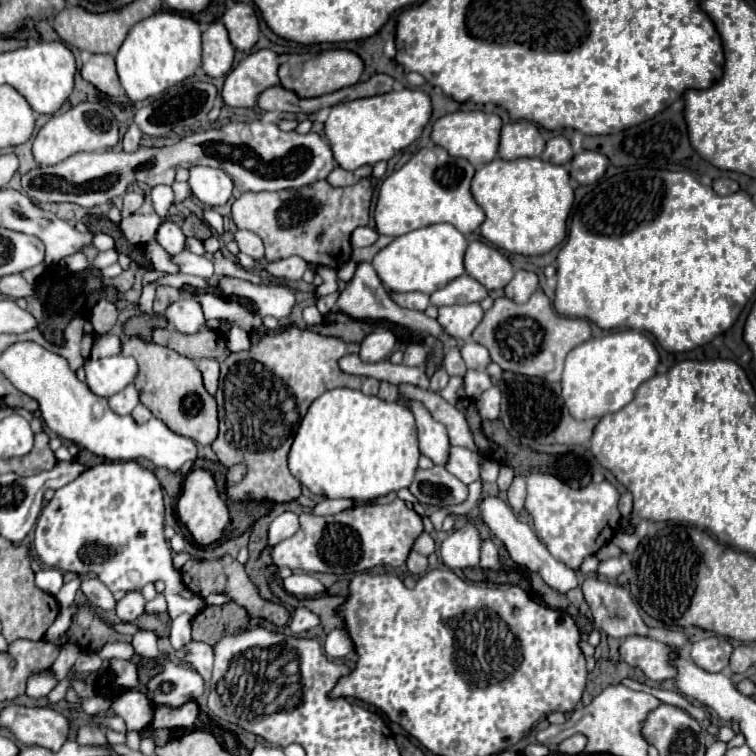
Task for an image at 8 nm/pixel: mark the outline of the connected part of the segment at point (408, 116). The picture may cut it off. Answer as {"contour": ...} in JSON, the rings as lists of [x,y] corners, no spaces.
{"contour":[[[403,88],[371,98],[343,102],[331,108],[325,122],[325,136],[331,144],[337,164],[345,170],[357,170],[365,164],[391,160],[403,148],[413,144],[431,118],[431,98],[417,88]]]}

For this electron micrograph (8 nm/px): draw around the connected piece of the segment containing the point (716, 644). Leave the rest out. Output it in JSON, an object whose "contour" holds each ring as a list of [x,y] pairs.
{"contour":[[[713,636],[713,638],[693,642],[689,650],[689,658],[705,672],[723,672],[729,666],[731,652],[733,646],[727,640]]]}

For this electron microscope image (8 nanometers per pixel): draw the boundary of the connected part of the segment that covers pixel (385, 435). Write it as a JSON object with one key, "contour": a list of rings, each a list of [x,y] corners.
{"contour":[[[335,388],[319,396],[303,418],[289,452],[289,470],[303,486],[307,486],[317,496],[375,500],[389,492],[409,488],[417,470],[419,456],[421,452],[417,446],[415,418],[405,406],[383,402],[377,396],[363,394],[361,390]]]}

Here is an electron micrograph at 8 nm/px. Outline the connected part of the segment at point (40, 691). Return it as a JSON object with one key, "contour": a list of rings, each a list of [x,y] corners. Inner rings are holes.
{"contour":[[[51,672],[33,674],[27,682],[27,696],[29,698],[45,698],[55,686],[57,686],[57,680],[51,676]]]}

